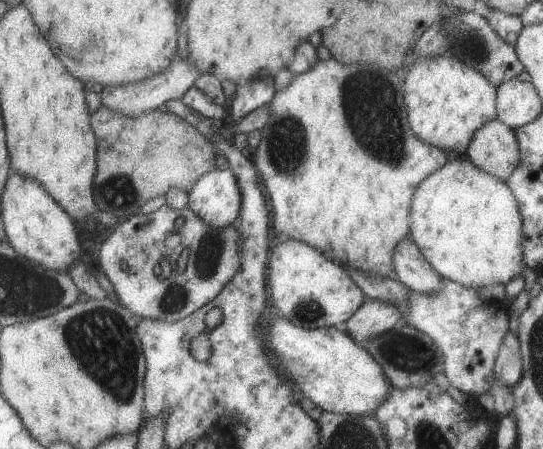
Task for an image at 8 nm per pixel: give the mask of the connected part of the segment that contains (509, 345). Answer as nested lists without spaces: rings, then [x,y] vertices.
[[[511,330],[504,336],[499,349],[494,373],[496,379],[510,388],[517,384],[523,374],[523,357],[519,337]]]

